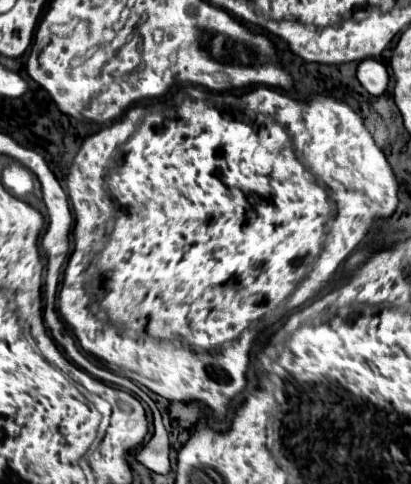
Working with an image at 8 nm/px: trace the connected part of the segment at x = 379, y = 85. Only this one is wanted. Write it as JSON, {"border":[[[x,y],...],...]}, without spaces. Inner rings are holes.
{"border":[[[364,59],[362,63],[358,63],[356,77],[370,95],[382,95],[388,87],[388,71],[376,59]]]}

